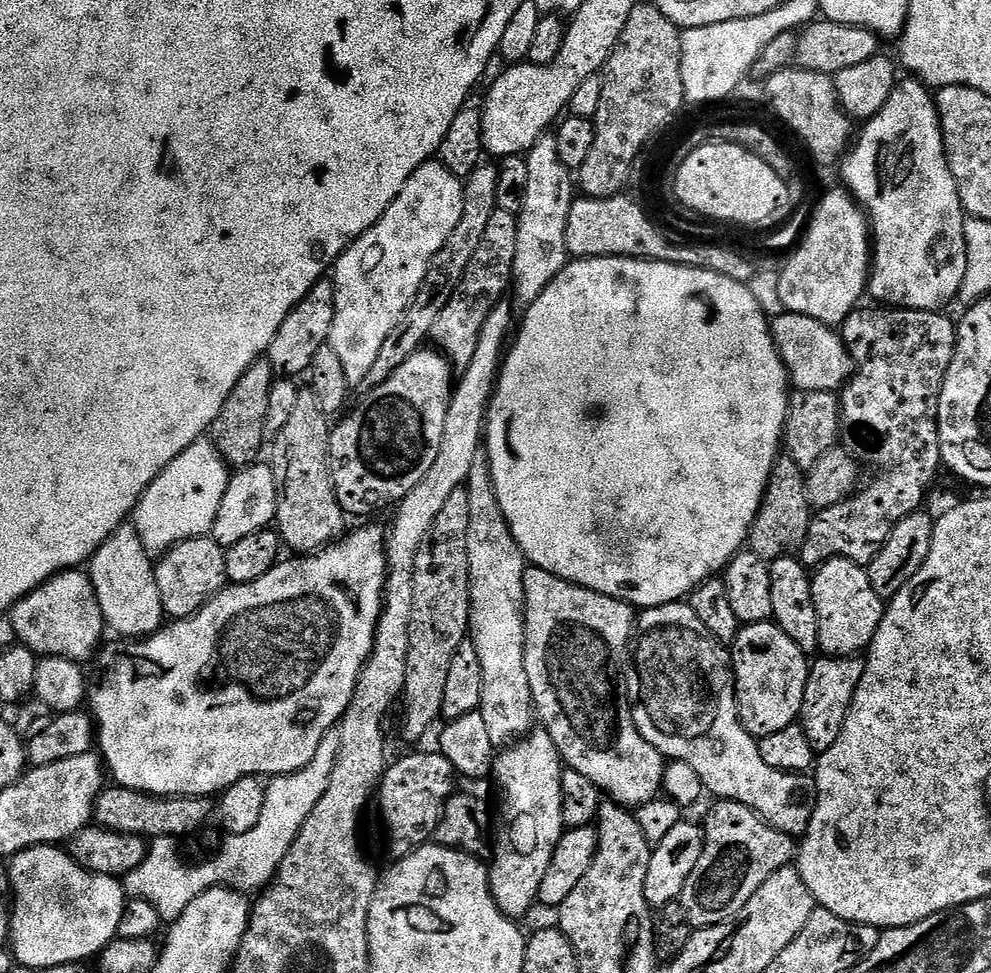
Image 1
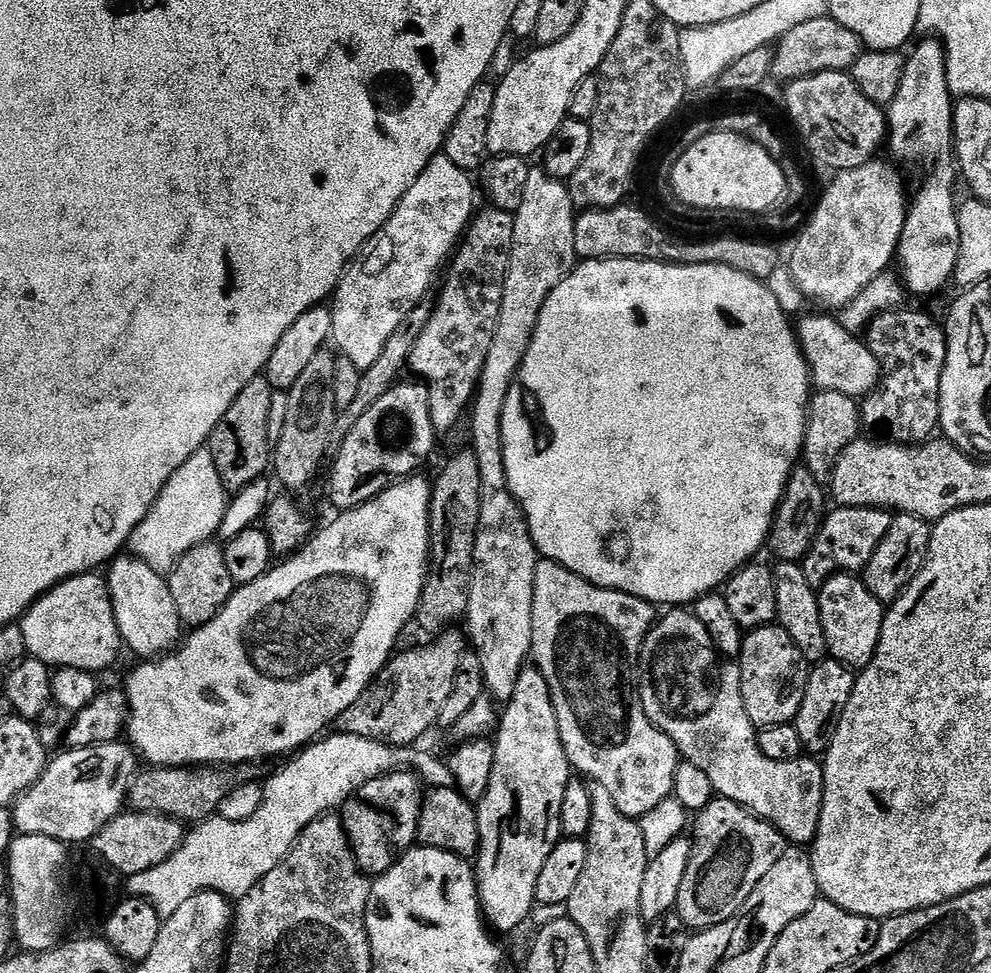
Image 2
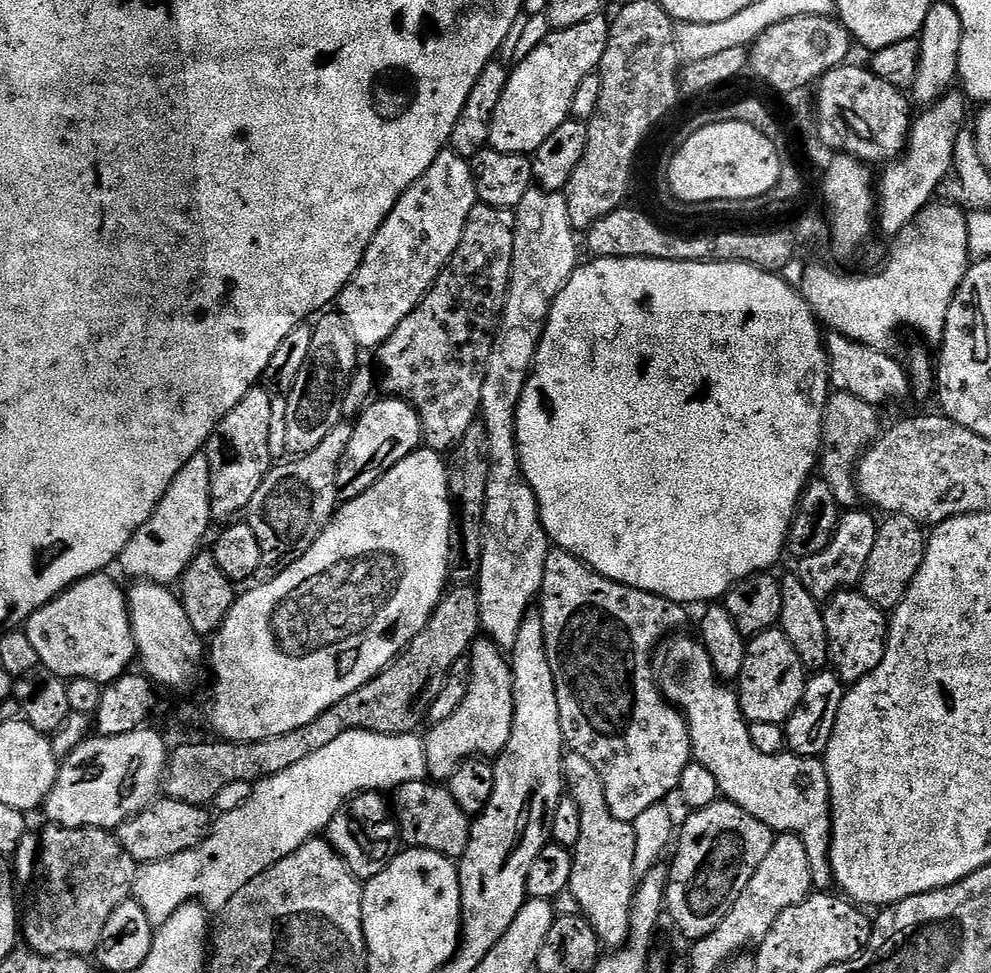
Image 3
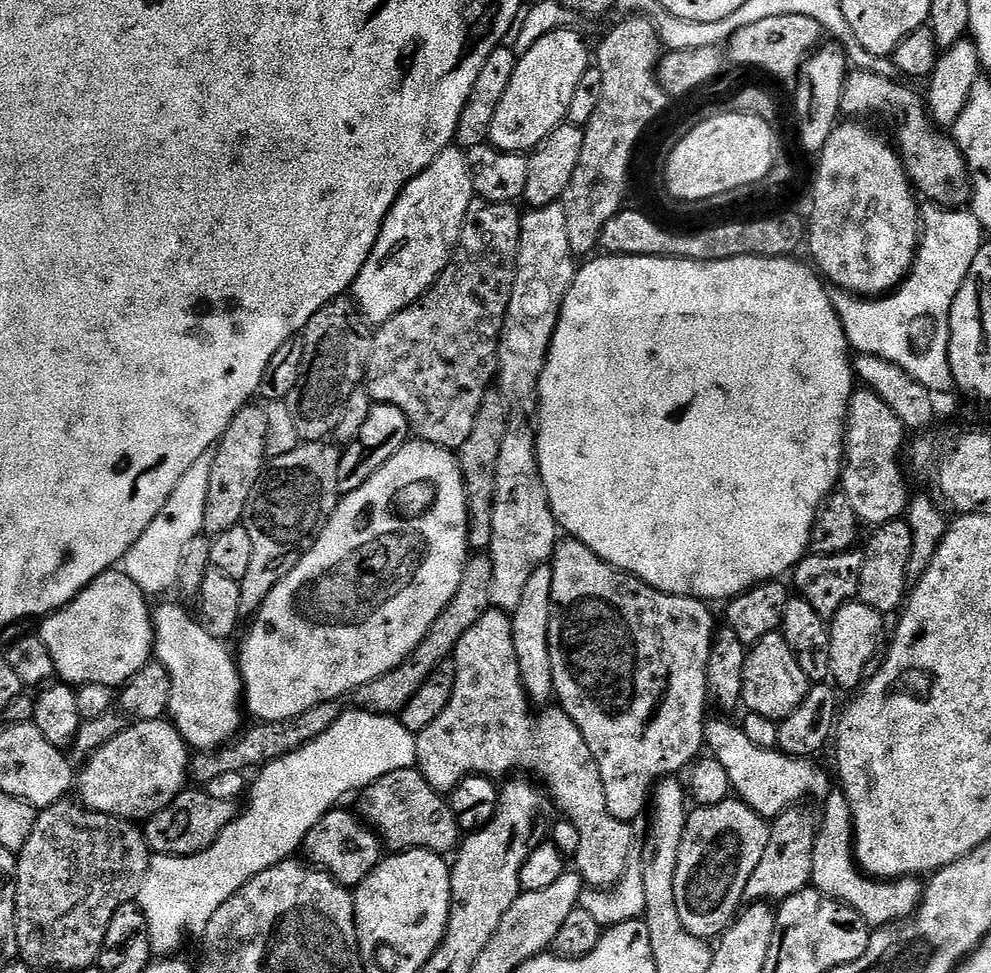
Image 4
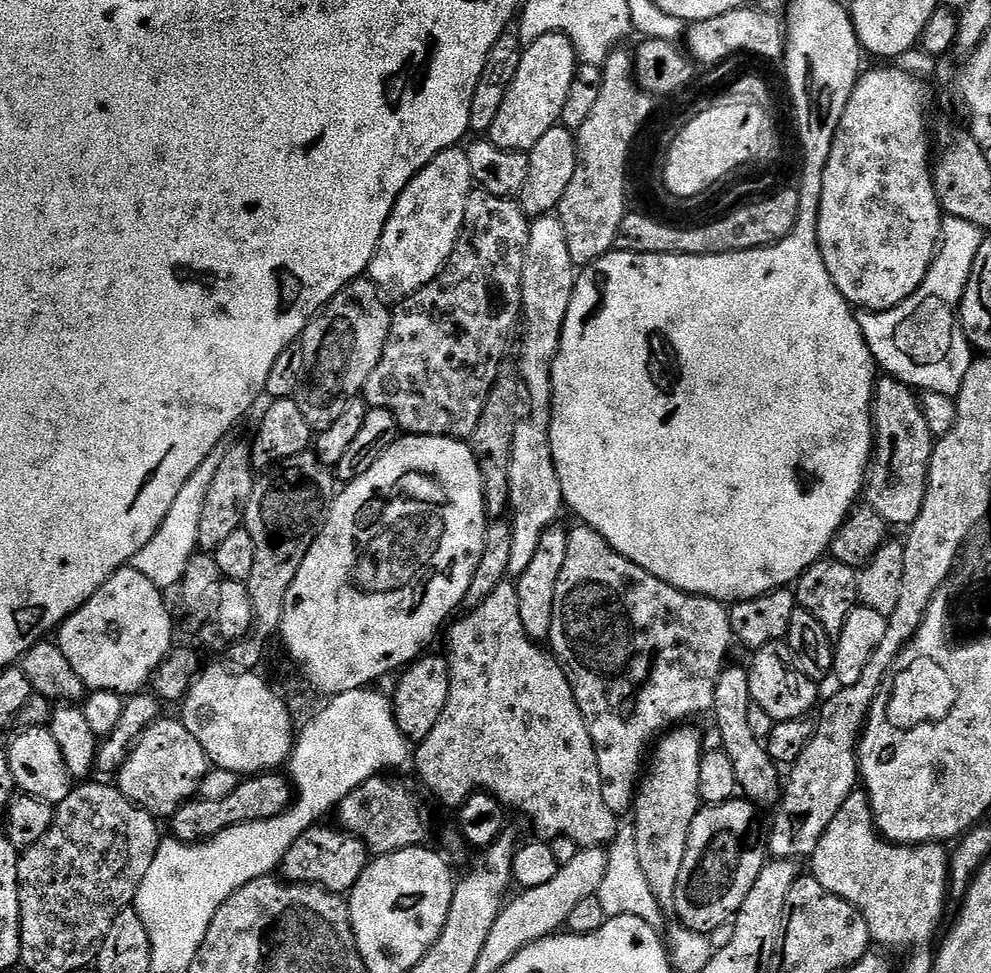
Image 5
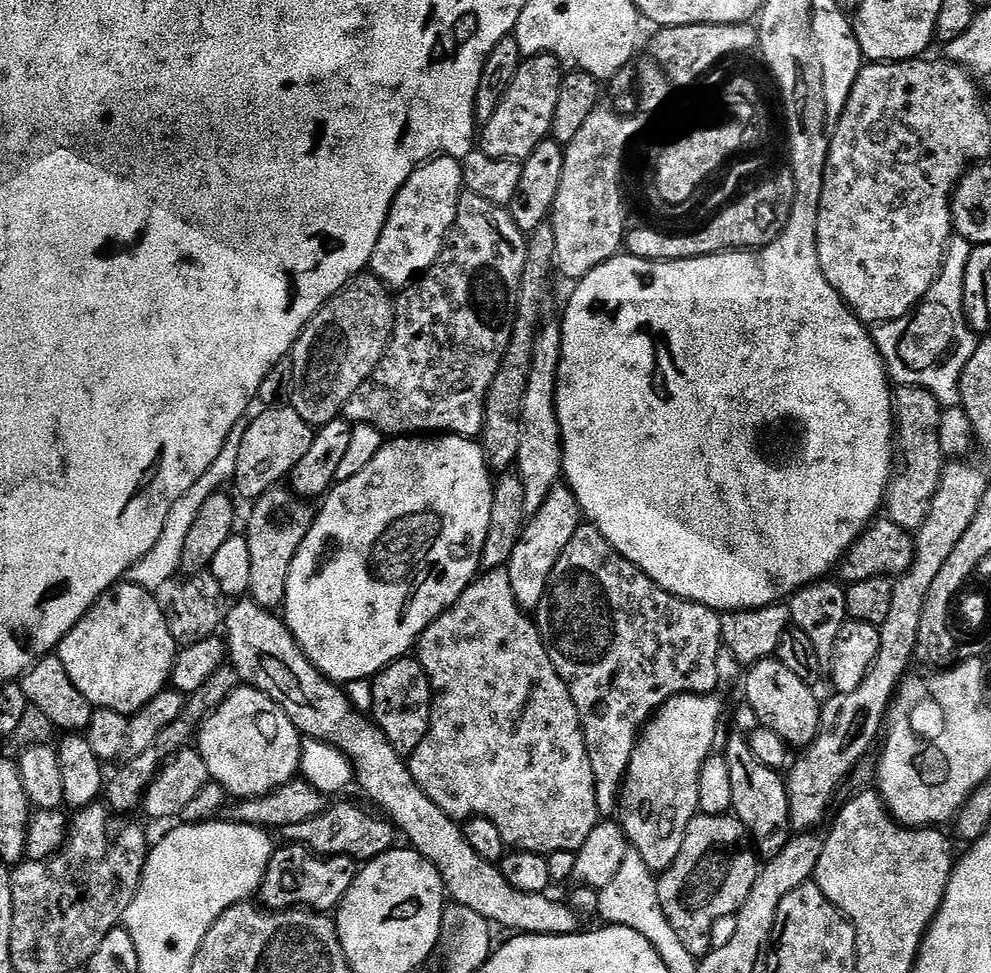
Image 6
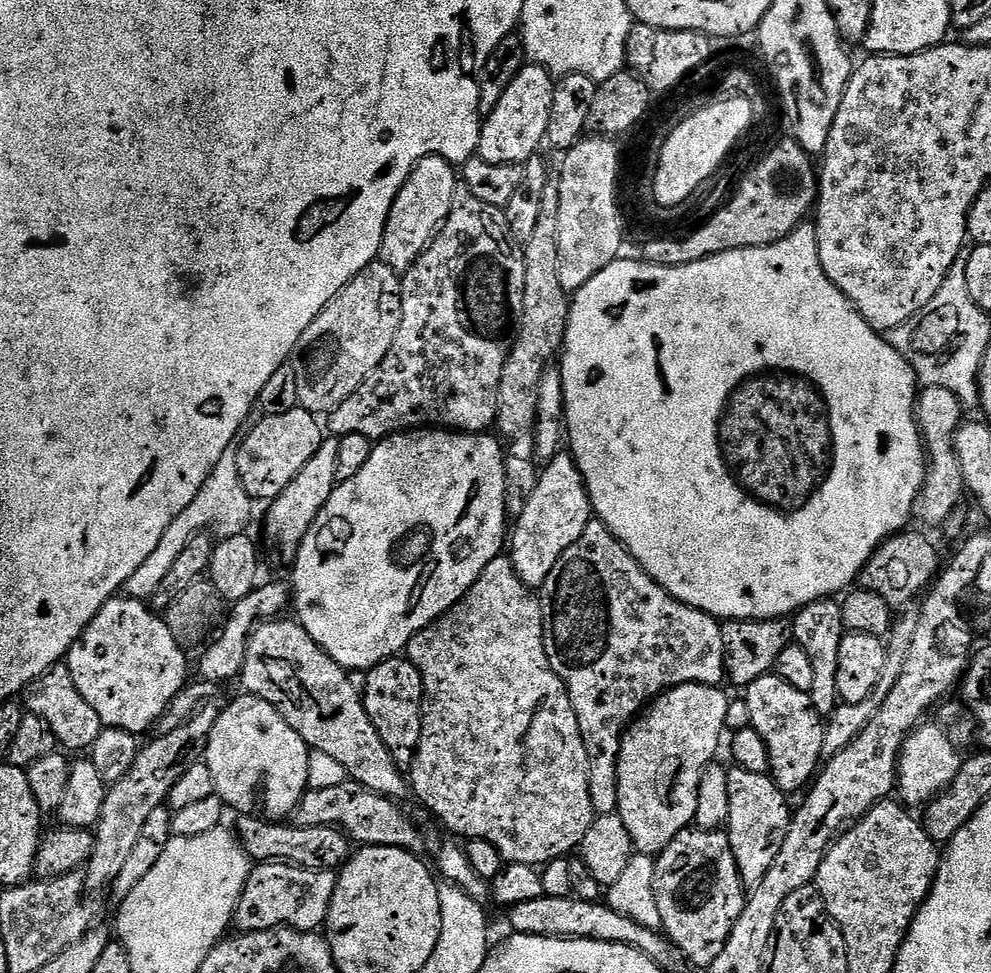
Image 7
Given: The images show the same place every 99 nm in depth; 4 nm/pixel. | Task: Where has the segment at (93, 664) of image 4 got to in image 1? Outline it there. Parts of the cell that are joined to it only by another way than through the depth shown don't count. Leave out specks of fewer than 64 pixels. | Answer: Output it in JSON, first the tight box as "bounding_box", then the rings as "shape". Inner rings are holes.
{"bounding_box":[10,570,106,662],"shape":[[[69,570],[52,576],[29,596],[19,600],[10,609],[10,617],[17,641],[40,658],[65,656],[77,662],[85,662],[97,655],[105,639],[103,636],[106,636],[102,606],[98,606],[92,579],[84,570]]]}

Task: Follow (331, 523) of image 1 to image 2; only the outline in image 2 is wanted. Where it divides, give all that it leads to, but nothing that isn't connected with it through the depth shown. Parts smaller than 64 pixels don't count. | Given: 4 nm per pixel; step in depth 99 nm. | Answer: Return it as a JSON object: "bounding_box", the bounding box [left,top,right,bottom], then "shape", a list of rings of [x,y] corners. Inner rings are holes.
{"bounding_box":[270,350,337,488],"shape":[[[328,350],[314,354],[298,382],[289,388],[286,422],[282,422],[282,434],[274,442],[270,464],[276,468],[276,476],[288,488],[304,488],[320,472],[324,455],[333,443],[331,428],[336,422],[337,407],[334,402],[334,374],[337,357]]]}

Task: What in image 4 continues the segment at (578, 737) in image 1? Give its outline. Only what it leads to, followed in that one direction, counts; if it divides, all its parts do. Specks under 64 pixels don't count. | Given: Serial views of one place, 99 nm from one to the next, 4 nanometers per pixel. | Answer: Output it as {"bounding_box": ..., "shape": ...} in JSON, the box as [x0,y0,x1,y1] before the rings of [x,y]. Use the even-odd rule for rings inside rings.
{"bounding_box":[550,538,718,822],"shape":[[[571,538],[563,539],[557,543],[556,549],[552,554],[550,561],[551,570],[551,618],[550,618],[550,670],[552,671],[552,677],[554,678],[554,686],[552,687],[555,699],[558,701],[559,707],[564,709],[565,714],[572,719],[574,726],[578,726],[578,730],[582,734],[582,738],[586,742],[586,746],[590,750],[590,754],[594,758],[594,762],[598,766],[598,774],[602,778],[602,790],[606,794],[606,810],[610,810],[610,814],[614,818],[625,822],[636,822],[636,819],[640,815],[645,815],[646,809],[650,804],[650,797],[657,785],[657,783],[665,778],[675,777],[676,772],[680,772],[696,755],[699,754],[700,748],[705,747],[704,742],[704,725],[706,723],[706,715],[704,716],[704,711],[707,710],[708,704],[710,708],[710,697],[708,694],[708,687],[706,686],[706,665],[709,662],[710,650],[712,649],[712,643],[716,637],[716,630],[718,627],[718,621],[712,617],[709,610],[711,608],[705,601],[694,599],[691,596],[678,596],[678,595],[668,595],[665,592],[658,591],[658,589],[651,587],[648,583],[642,582],[636,576],[632,576],[628,573],[619,572],[612,568],[610,565],[605,563],[604,560],[598,558],[585,544],[573,540]]]}

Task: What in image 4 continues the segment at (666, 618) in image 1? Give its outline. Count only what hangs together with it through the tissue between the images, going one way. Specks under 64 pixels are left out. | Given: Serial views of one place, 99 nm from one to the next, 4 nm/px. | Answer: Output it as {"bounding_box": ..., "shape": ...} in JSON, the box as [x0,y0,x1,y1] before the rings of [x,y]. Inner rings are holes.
{"bounding_box":[704,718,924,926],"shape":[[[720,718],[724,720],[712,720],[709,719],[707,723],[704,725],[704,742],[707,748],[707,751],[712,751],[714,755],[715,763],[719,764],[721,768],[724,769],[724,775],[730,785],[731,791],[735,793],[739,799],[744,801],[744,805],[748,808],[752,808],[758,815],[765,818],[775,818],[781,816],[783,812],[787,812],[789,808],[793,807],[797,802],[804,802],[800,800],[804,800],[807,796],[824,796],[828,792],[828,776],[823,772],[822,769],[816,765],[816,762],[813,762],[811,759],[807,760],[797,760],[795,756],[786,756],[783,752],[779,750],[770,750],[770,749],[760,749],[758,746],[754,746],[753,742],[750,742],[749,738],[746,738],[746,734],[744,733],[743,727],[734,725],[728,721],[728,718]],[[835,790],[828,796],[824,804],[824,821],[819,821],[816,830],[816,841],[812,851],[812,882],[811,887],[818,889],[824,896],[831,900],[837,900],[840,904],[859,914],[869,926],[883,926],[894,924],[897,920],[907,920],[909,916],[916,913],[920,899],[924,897],[924,884],[916,878],[905,878],[902,880],[874,880],[871,876],[864,875],[860,871],[854,855],[854,837],[852,834],[852,811],[848,806],[843,791]]]}

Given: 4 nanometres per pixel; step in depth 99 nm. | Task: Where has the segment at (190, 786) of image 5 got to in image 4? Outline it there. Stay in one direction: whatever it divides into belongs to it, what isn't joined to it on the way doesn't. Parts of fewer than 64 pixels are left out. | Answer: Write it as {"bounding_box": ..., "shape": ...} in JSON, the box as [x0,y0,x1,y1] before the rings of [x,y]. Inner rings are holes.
{"bounding_box":[74,718,190,822],"shape":[[[164,718],[138,720],[125,726],[116,737],[111,738],[87,759],[75,777],[74,792],[75,795],[80,795],[79,803],[91,812],[101,812],[129,822],[144,822],[170,806],[170,802],[174,802],[174,798],[185,791],[187,784],[184,783],[189,783],[189,780],[190,749],[175,724]]]}

